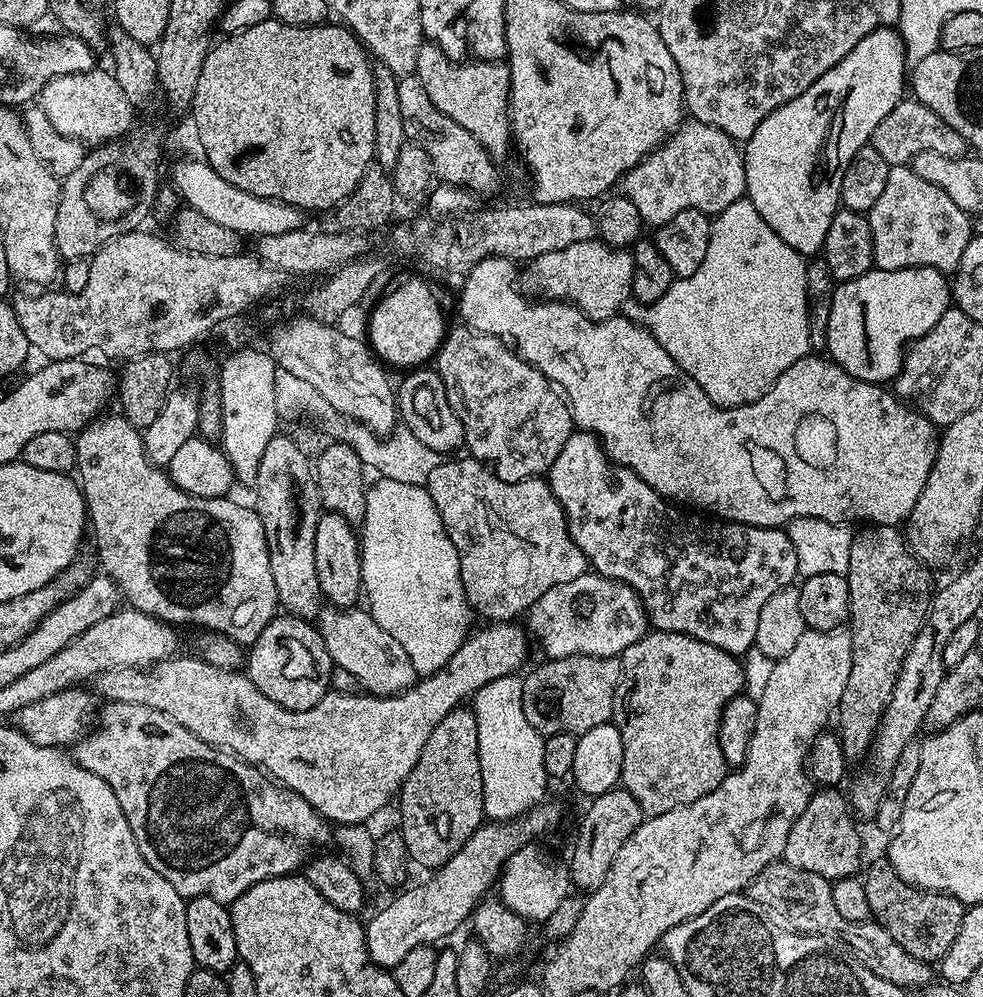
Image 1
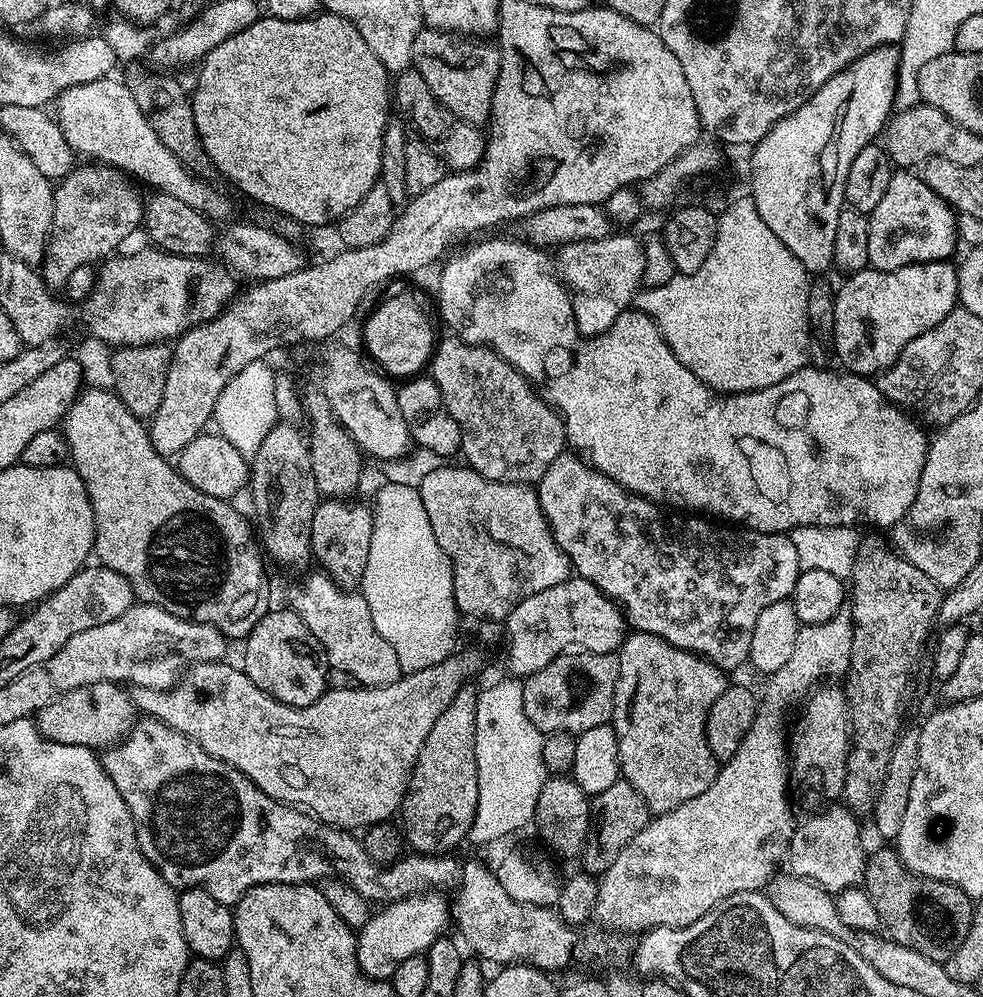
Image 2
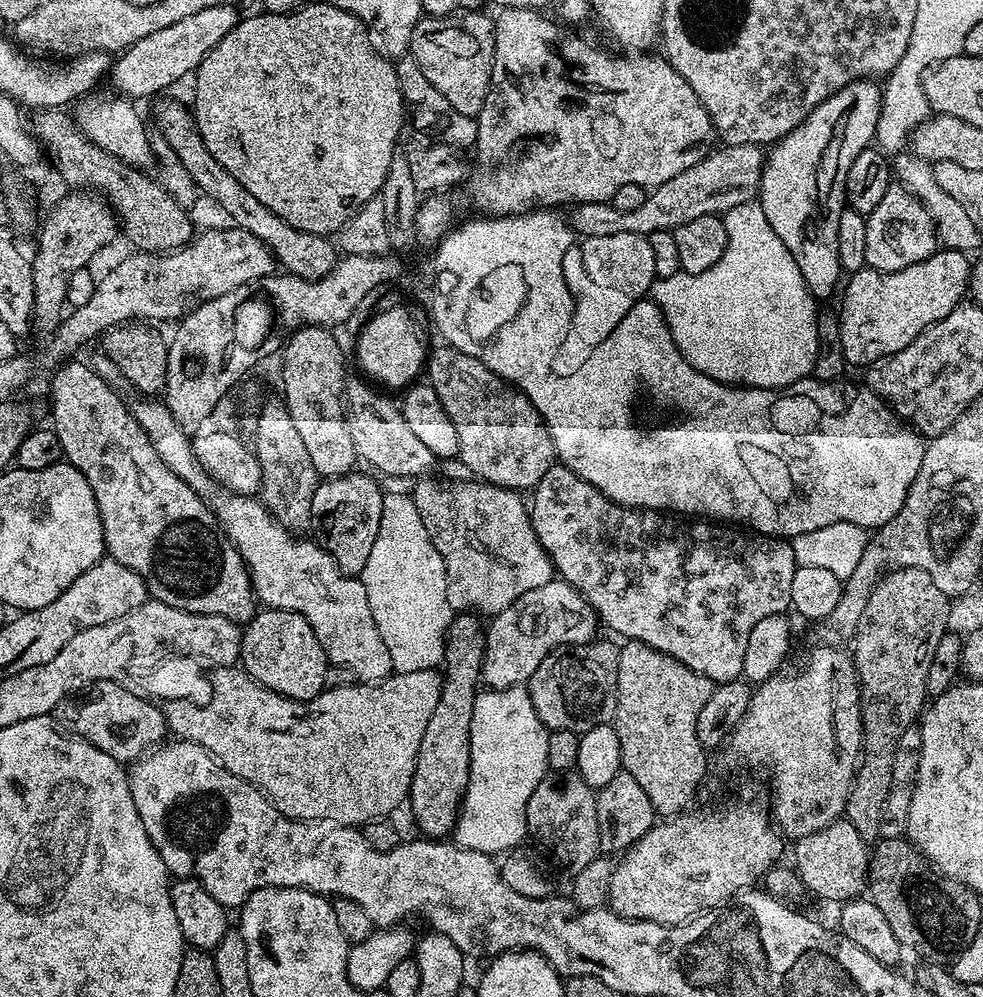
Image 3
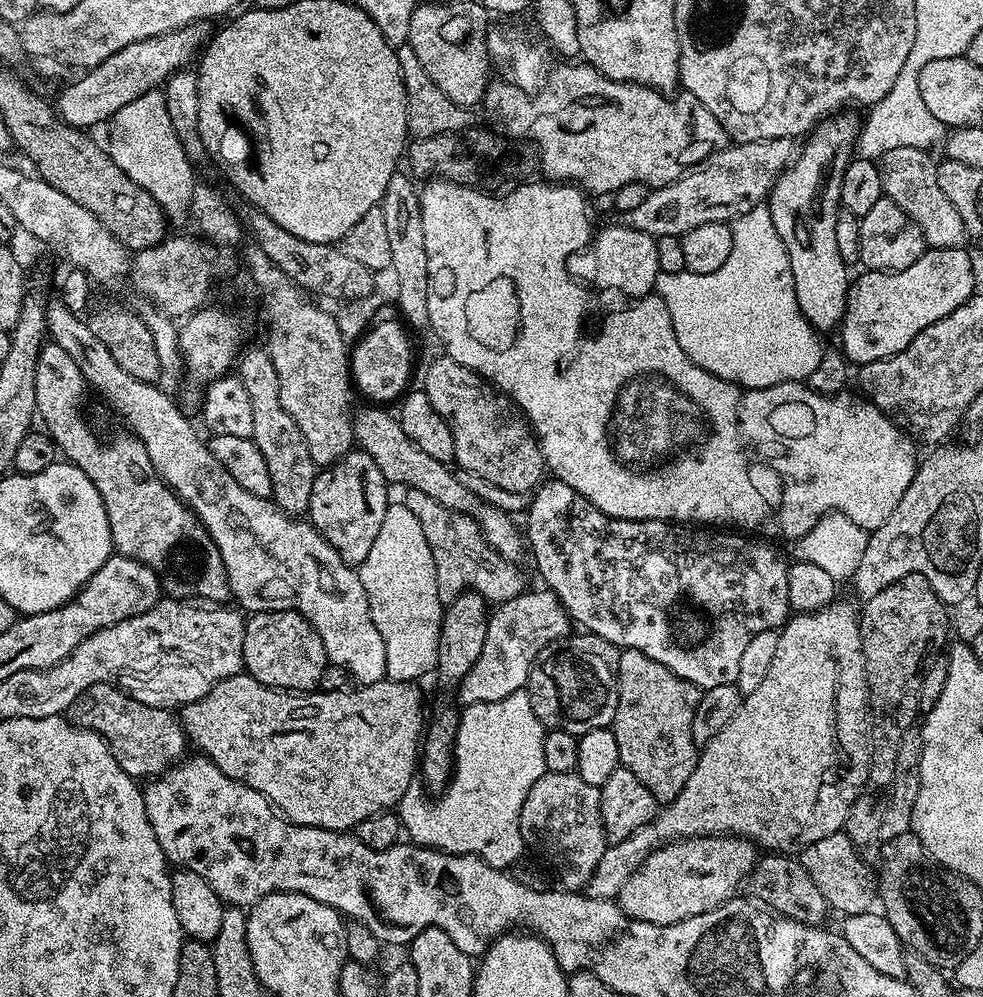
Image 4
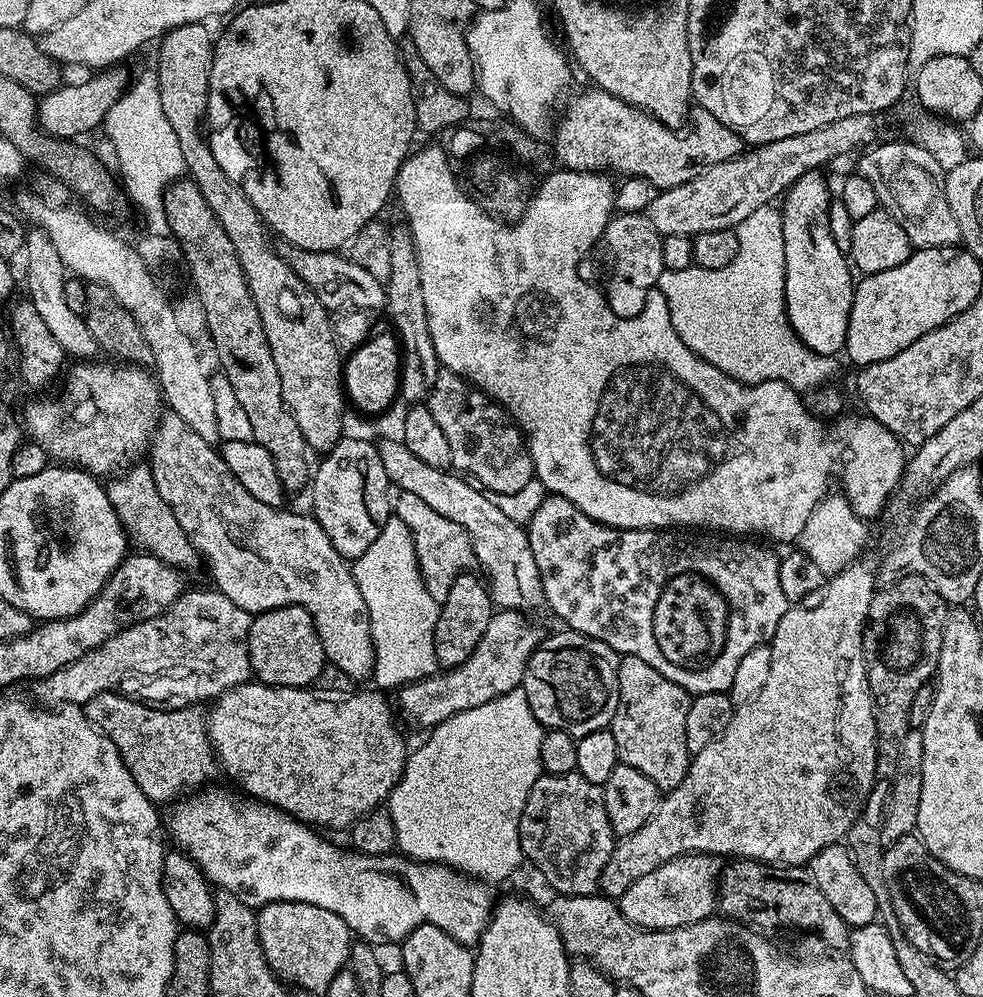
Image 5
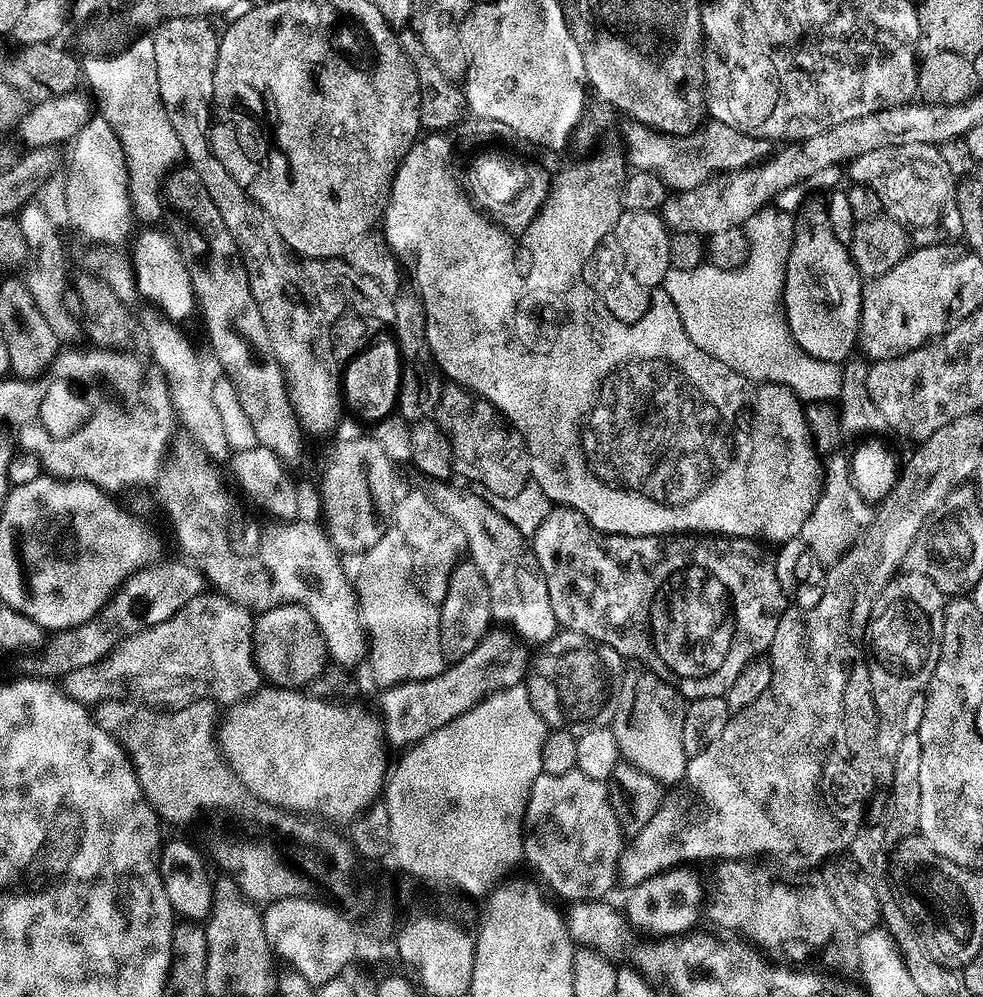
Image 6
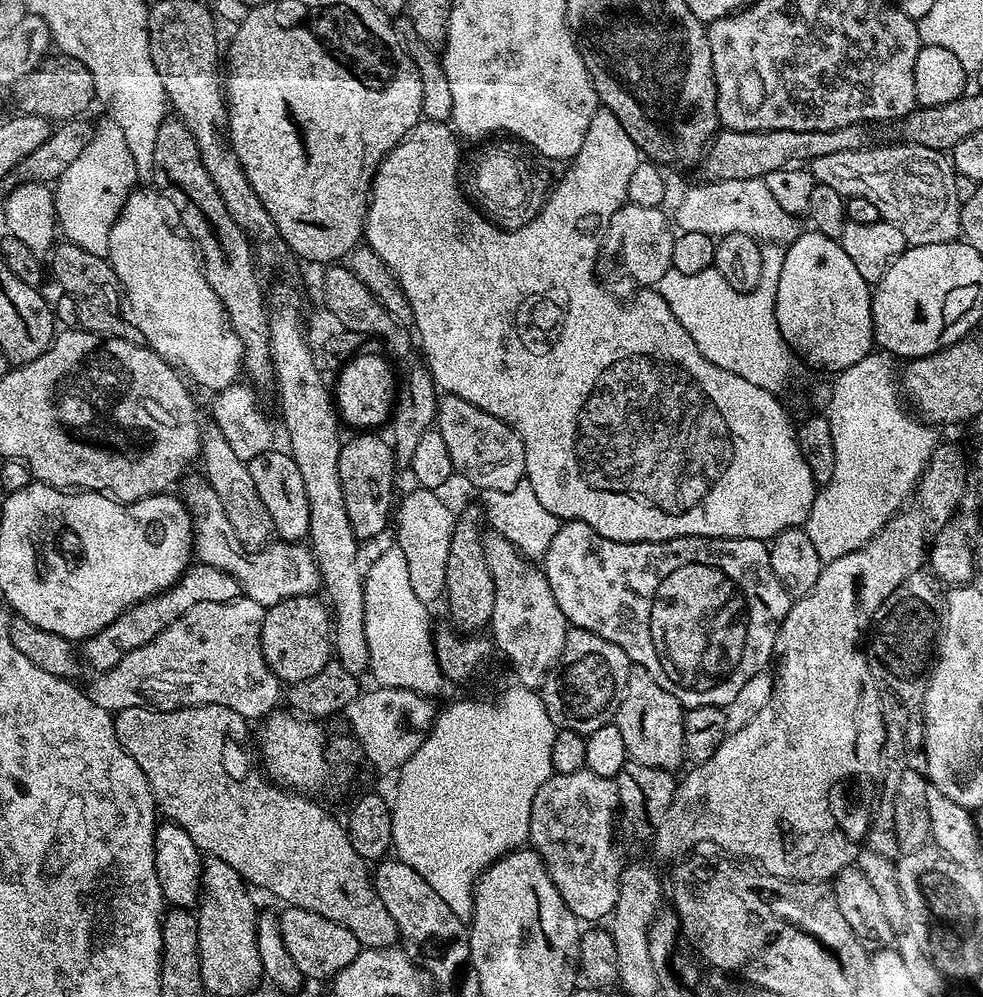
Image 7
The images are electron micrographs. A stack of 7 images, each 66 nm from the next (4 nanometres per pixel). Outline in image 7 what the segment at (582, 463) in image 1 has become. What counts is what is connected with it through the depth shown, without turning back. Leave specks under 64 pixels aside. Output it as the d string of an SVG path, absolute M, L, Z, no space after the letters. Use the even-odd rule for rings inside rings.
M569 520L561 523L560 528L554 534L546 554L542 558L542 571L550 582L550 590L554 594L554 602L558 602L558 610L566 617L572 628L581 628L590 634L598 634L606 638L606 642L614 642L628 655L632 664L644 668L662 690L670 690L674 698L685 709L697 708L698 706L714 706L715 708L727 709L730 702L738 695L738 690L754 678L754 674L765 671L769 667L776 650L776 635L786 618L786 614L792 609L794 597L787 592L778 582L776 575L772 573L770 566L769 545L763 540L754 538L738 538L727 540L725 536L679 536L669 540L643 540L642 542L614 542L610 538L602 538L598 530L586 526L580 520Z

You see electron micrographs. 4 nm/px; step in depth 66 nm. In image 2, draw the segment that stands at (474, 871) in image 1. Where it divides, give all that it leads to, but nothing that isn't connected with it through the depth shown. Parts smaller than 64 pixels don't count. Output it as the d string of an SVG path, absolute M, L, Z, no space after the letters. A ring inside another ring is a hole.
M436 890L416 892L402 900L388 902L384 908L373 911L364 928L359 929L356 938L356 957L360 970L372 980L391 981L394 970L406 958L427 953L435 940L441 939L450 928L450 900Z

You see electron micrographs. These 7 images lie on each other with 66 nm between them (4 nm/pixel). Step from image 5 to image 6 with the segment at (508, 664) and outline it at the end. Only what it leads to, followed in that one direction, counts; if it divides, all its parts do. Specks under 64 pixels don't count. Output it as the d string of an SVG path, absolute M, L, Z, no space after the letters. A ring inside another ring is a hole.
M490 630L470 650L470 654L449 663L434 678L408 680L404 684L385 687L380 696L380 714L387 743L393 749L407 750L421 740L435 737L439 728L451 720L459 721L475 704L494 696L525 679L529 657L524 657L521 643L506 630Z

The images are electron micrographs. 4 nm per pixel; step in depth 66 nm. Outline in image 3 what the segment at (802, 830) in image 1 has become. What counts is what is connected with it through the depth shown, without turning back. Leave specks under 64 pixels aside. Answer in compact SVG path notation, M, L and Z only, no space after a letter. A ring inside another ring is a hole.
M846 818L835 820L830 826L814 834L806 834L795 841L796 861L794 867L809 893L821 896L824 900L843 902L857 899L865 891L868 882L869 845L850 826Z

